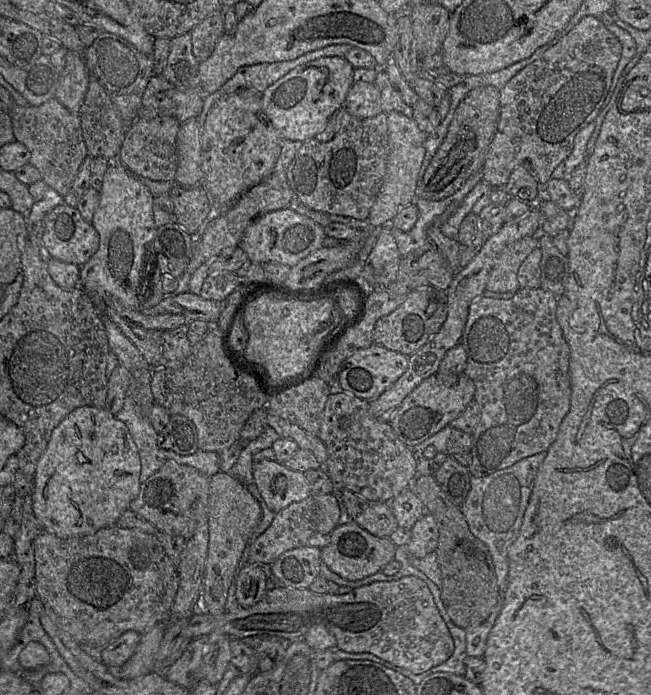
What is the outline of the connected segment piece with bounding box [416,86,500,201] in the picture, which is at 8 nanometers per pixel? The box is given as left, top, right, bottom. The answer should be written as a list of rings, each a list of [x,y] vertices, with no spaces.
[[[480,86],[480,87],[476,87],[472,90],[470,90],[466,94],[466,96],[463,98],[463,100],[460,102],[457,109],[455,110],[453,119],[448,127],[447,134],[443,140],[443,142],[439,146],[438,150],[436,151],[435,155],[433,156],[433,158],[426,170],[423,184],[421,185],[420,188],[418,188],[418,180],[417,180],[416,197],[422,197],[424,199],[432,200],[432,201],[442,200],[442,199],[454,194],[470,176],[472,176],[477,171],[481,170],[482,166],[484,164],[490,143],[491,143],[491,141],[495,135],[495,132],[497,130],[499,115],[500,115],[500,90],[499,89],[497,89],[494,86]]]

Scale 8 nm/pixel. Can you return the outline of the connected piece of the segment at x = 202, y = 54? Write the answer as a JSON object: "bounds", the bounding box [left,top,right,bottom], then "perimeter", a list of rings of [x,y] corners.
{"bounds":[191,13,223,63],"perimeter":[[[223,13],[208,16],[191,30],[192,51],[199,63],[211,56],[223,34]]]}

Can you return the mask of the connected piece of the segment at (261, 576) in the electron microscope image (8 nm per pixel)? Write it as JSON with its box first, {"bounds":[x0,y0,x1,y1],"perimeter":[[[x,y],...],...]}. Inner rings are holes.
{"bounds":[235,564,268,608],"perimeter":[[[246,564],[235,577],[236,599],[241,608],[255,605],[268,591],[266,574],[260,565]]]}

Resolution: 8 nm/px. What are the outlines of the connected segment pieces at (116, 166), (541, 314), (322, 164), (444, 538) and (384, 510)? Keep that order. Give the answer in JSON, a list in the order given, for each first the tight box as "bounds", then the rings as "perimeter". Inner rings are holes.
[{"bounds":[80,163,165,311],"perimeter":[[[110,163],[105,172],[102,189],[99,192],[100,200],[92,218],[92,226],[99,235],[99,247],[95,254],[80,267],[80,287],[85,292],[97,292],[103,299],[105,295],[118,298],[126,307],[142,311],[156,306],[165,297],[162,290],[162,274],[157,268],[157,261],[150,245],[156,236],[157,226],[153,217],[154,196],[149,189],[140,182],[138,176],[131,173],[122,163]],[[145,262],[150,262],[149,267],[155,265],[152,281],[154,282],[154,296],[146,302],[139,301],[139,295],[144,297],[144,278],[148,271]]]},{"bounds":[460,288,570,477],"perimeter":[[[520,288],[511,299],[497,299],[482,295],[475,299],[470,307],[463,330],[460,344],[464,347],[467,355],[464,374],[469,377],[475,385],[474,400],[477,401],[480,410],[480,420],[472,433],[472,462],[469,472],[474,477],[485,477],[496,471],[511,467],[521,459],[547,451],[557,437],[557,433],[563,419],[570,409],[570,377],[569,377],[569,355],[570,349],[562,329],[556,319],[557,297],[543,288]]]},{"bounds":[287,106,389,220],"perimeter":[[[342,106],[337,116],[338,130],[331,141],[320,142],[313,138],[303,143],[287,168],[288,184],[299,201],[313,210],[364,220],[370,214],[386,172],[389,153],[387,114],[381,112],[374,117],[360,119]]]},{"bounds":[411,475,499,629],"perimeter":[[[432,475],[416,476],[411,484],[411,490],[425,505],[425,512],[432,514],[436,520],[439,539],[435,553],[442,575],[441,599],[449,617],[455,625],[463,629],[481,624],[489,617],[499,599],[495,568],[487,546],[472,534],[460,508],[447,498]]]},{"bounds":[352,502,399,538],"perimeter":[[[375,502],[369,505],[352,520],[364,530],[380,538],[389,538],[399,527],[391,504],[386,502]]]}]

